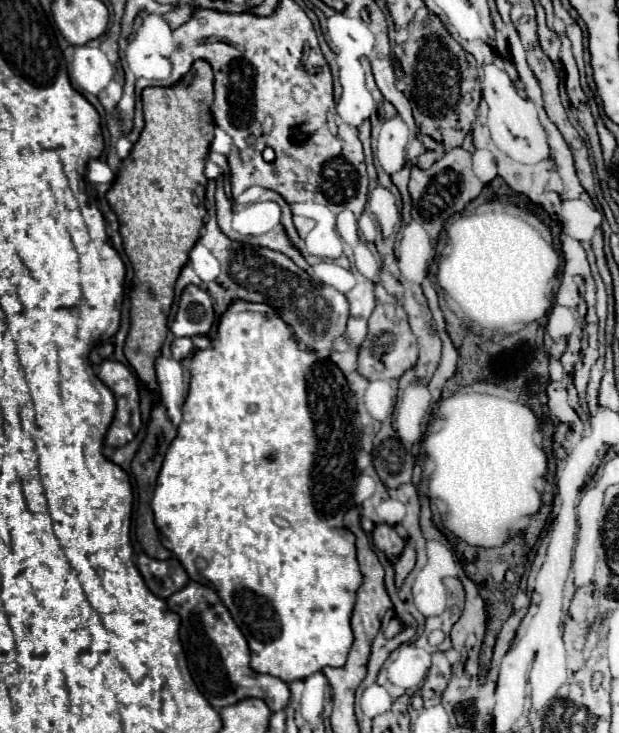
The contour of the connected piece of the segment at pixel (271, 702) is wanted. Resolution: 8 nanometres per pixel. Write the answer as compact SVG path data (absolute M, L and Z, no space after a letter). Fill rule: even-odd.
M189 582L183 590L175 592L167 600L169 608L181 616L181 642L187 654L191 676L199 692L217 710L229 704L237 704L243 698L263 698L273 712L279 712L289 702L289 688L283 680L257 674L249 666L249 648L245 636L239 632L237 624L231 620L227 608L223 608L219 596L203 584Z

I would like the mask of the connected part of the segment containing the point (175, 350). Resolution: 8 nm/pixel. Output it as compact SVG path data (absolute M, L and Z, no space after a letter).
M175 338L173 344L171 344L171 356L175 360L183 360L187 356L191 356L193 352L193 342L191 338Z

